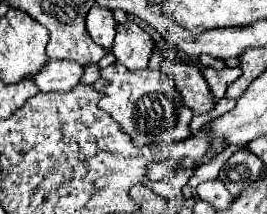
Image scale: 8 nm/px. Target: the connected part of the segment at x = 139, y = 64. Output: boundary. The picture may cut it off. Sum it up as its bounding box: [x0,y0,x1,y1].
[112,22,154,70]

